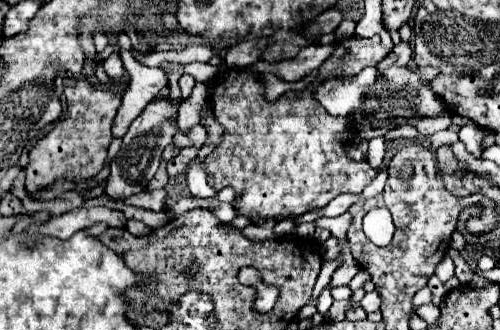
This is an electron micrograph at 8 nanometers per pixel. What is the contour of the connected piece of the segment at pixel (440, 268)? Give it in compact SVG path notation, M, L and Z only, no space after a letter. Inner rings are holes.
M445 256L445 258L437 264L435 276L437 276L439 280L449 280L453 274L455 274L455 264L453 264L453 260L451 260L449 256Z

